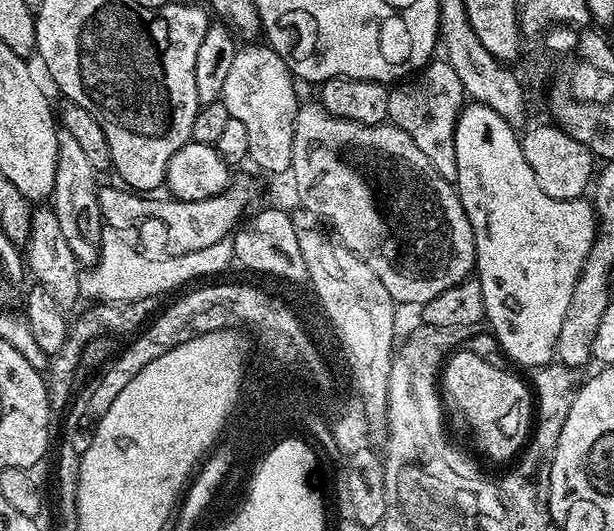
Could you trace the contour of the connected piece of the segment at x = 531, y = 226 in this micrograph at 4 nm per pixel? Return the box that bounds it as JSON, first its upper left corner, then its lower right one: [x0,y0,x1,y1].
[454,101,598,368]

